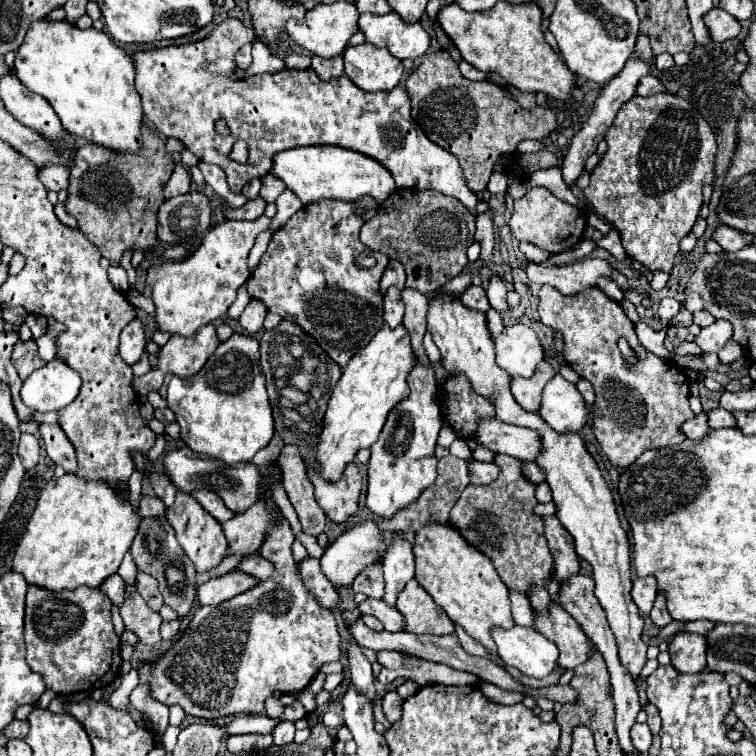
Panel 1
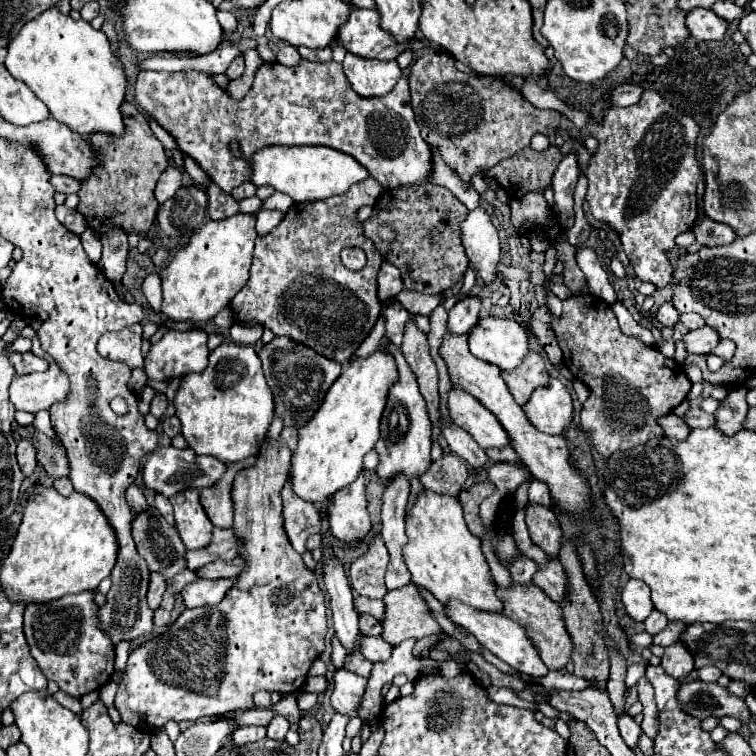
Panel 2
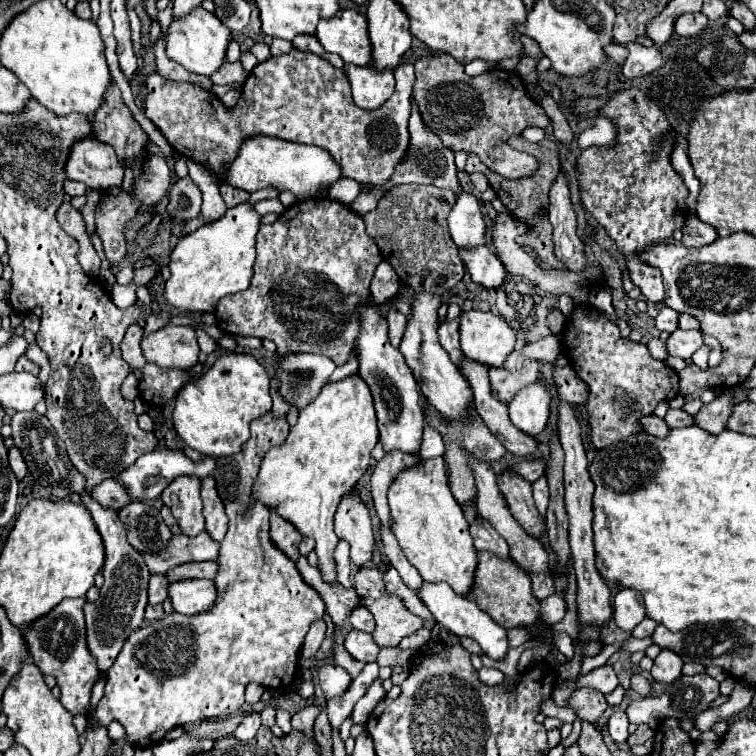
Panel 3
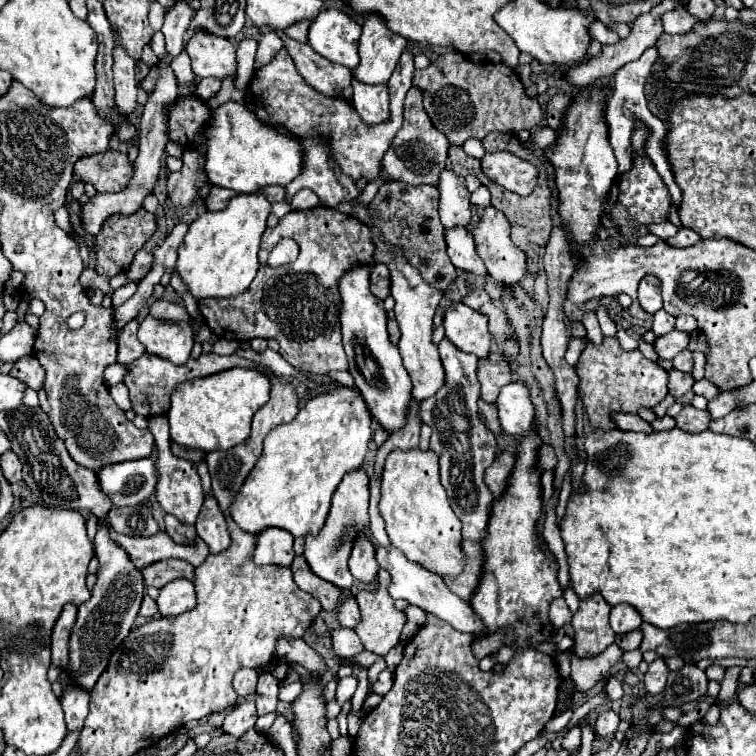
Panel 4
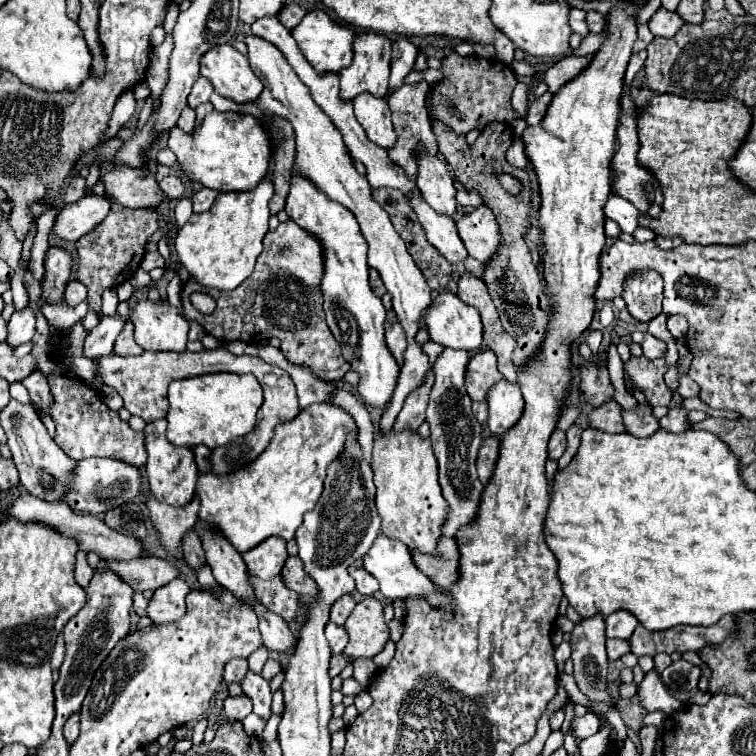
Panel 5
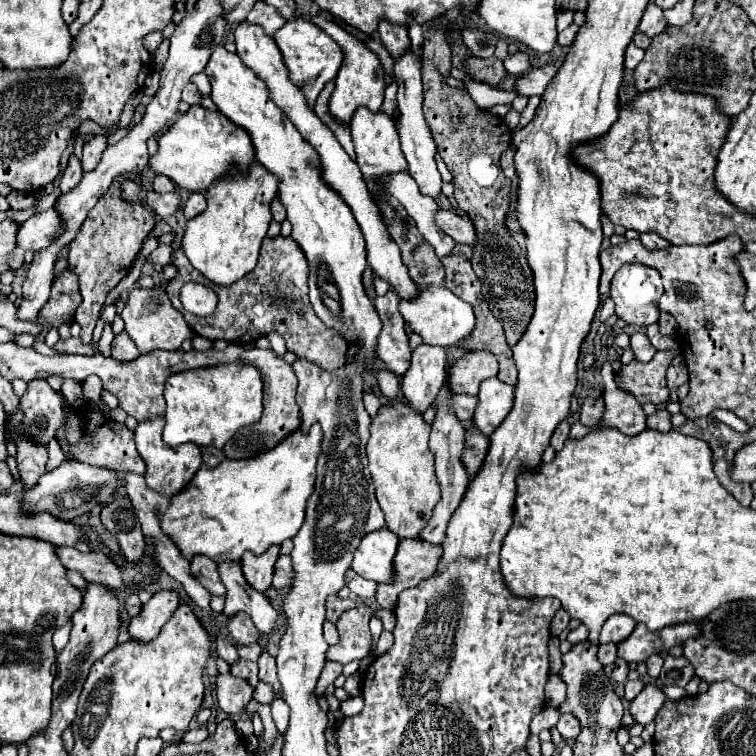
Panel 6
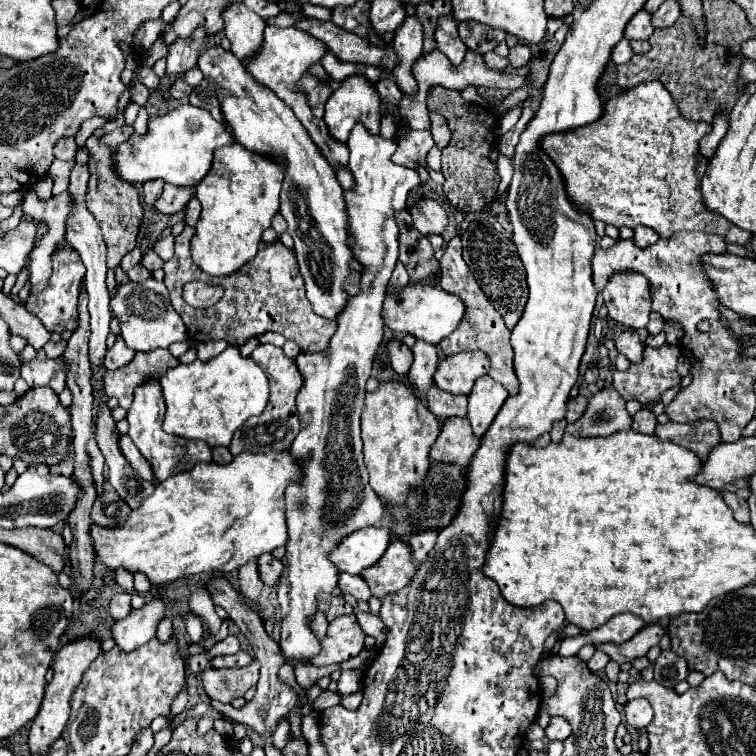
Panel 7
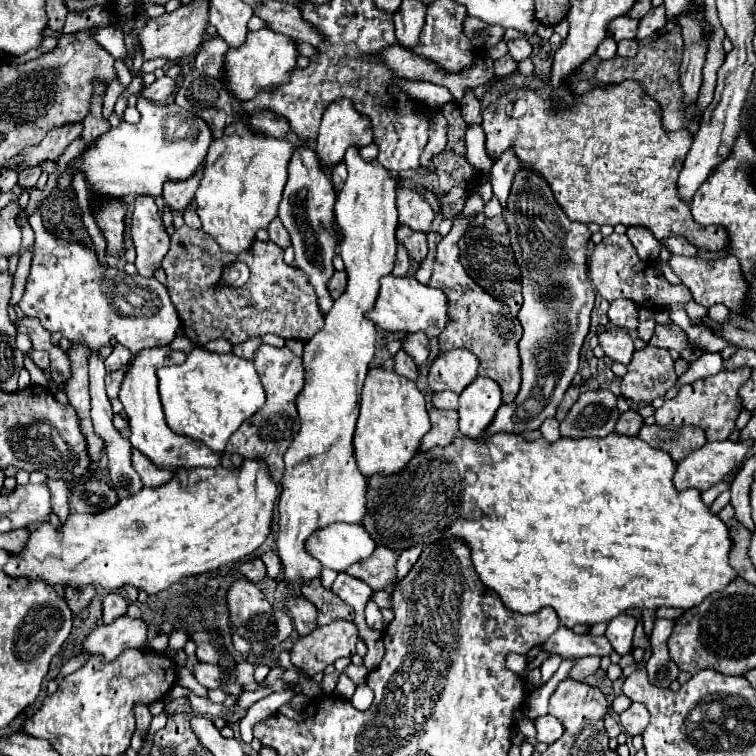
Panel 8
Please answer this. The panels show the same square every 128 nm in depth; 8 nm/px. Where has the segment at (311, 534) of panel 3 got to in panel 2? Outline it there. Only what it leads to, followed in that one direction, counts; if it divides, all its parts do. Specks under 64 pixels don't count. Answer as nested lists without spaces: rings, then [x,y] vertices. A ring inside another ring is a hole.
[[[384,342],[368,358],[354,358],[352,362],[342,364],[342,374],[330,386],[330,390],[326,394],[326,400],[322,402],[322,406],[318,408],[318,412],[314,414],[310,424],[306,424],[306,428],[302,428],[302,432],[298,432],[298,450],[292,456],[290,476],[292,476],[292,482],[294,482],[294,492],[300,498],[310,500],[310,502],[322,506],[322,510],[324,510],[324,506],[328,502],[328,496],[332,496],[336,490],[340,490],[346,484],[356,480],[356,476],[362,472],[364,454],[370,452],[374,448],[374,444],[378,442],[380,418],[382,418],[382,412],[386,408],[388,392],[396,382],[398,382],[396,360],[394,360],[394,356],[390,354],[390,350],[386,348]],[[324,550],[324,558],[328,560],[324,566],[324,574],[326,574],[324,580],[330,594],[334,630],[340,644],[346,648],[346,656],[352,656],[358,650],[358,638],[362,636],[358,628],[360,614],[354,612],[354,598],[350,592],[350,584],[344,574],[344,568],[340,566],[338,560],[332,558],[330,550]]]

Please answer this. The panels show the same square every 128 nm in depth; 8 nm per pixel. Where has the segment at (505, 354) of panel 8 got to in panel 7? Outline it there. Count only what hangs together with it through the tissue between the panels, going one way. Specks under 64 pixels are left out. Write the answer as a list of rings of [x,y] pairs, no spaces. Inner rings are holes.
[[[452,238],[448,242],[448,250],[444,252],[442,260],[440,260],[440,266],[442,266],[442,280],[440,280],[440,286],[446,290],[446,292],[452,292],[456,296],[462,298],[462,302],[466,304],[466,316],[462,320],[462,324],[458,326],[458,330],[454,330],[446,340],[442,340],[440,348],[444,350],[446,356],[450,354],[458,354],[458,352],[466,352],[466,350],[482,350],[490,356],[492,360],[492,368],[490,368],[490,376],[500,382],[510,394],[516,394],[518,392],[518,378],[514,374],[514,368],[512,368],[512,346],[510,346],[510,330],[506,328],[500,312],[496,312],[482,288],[478,286],[472,270],[466,266],[466,262],[462,260],[462,244],[460,244],[460,238]]]

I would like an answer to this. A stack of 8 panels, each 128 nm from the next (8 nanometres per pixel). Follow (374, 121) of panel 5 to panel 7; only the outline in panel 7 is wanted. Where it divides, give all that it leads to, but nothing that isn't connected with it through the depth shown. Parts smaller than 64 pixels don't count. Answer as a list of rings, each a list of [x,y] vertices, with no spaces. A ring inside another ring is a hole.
[[[356,124],[350,138],[348,138],[348,148],[350,148],[350,162],[348,168],[354,174],[356,186],[350,192],[344,192],[346,206],[348,206],[348,218],[350,218],[350,228],[352,228],[352,240],[350,246],[354,250],[354,256],[358,262],[366,266],[366,272],[362,274],[362,292],[358,296],[350,298],[350,304],[338,316],[338,330],[334,338],[330,340],[330,350],[328,352],[318,352],[318,354],[308,354],[300,352],[296,356],[298,370],[304,378],[304,384],[296,396],[296,406],[298,406],[298,416],[300,416],[300,434],[294,438],[290,452],[306,460],[304,464],[304,480],[302,486],[292,484],[288,488],[288,506],[286,506],[286,522],[290,528],[290,540],[286,542],[286,556],[282,558],[284,562],[284,572],[278,584],[278,604],[282,610],[282,624],[280,624],[280,654],[288,666],[294,666],[296,662],[310,662],[316,654],[320,654],[322,646],[316,634],[312,632],[312,620],[314,614],[318,612],[318,594],[322,592],[334,592],[338,586],[338,566],[328,560],[328,554],[352,532],[360,528],[374,526],[378,520],[384,516],[384,506],[382,500],[372,492],[372,486],[368,484],[368,472],[364,466],[364,454],[362,454],[362,438],[360,438],[360,416],[364,412],[364,386],[366,380],[370,378],[372,370],[372,358],[382,342],[384,334],[384,320],[382,320],[382,304],[386,298],[386,284],[392,276],[394,264],[398,260],[398,226],[394,220],[394,212],[402,210],[406,206],[408,192],[418,186],[418,176],[414,176],[412,168],[400,166],[392,162],[392,154],[396,152],[396,140],[386,140],[380,134],[372,134],[366,130],[364,124]]]

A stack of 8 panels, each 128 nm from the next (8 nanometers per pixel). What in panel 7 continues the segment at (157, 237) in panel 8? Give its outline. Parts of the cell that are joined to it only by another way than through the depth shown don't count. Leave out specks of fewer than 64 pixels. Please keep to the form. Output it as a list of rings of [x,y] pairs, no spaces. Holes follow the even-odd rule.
[[[150,180],[150,182],[144,182],[144,200],[146,204],[154,204],[154,200],[162,194],[162,188],[164,188],[164,180]],[[148,250],[148,252],[144,254],[144,258],[142,258],[142,266],[144,266],[146,270],[154,272],[154,270],[162,268],[162,266],[164,266],[164,262],[162,262],[162,258],[160,258],[154,250]]]

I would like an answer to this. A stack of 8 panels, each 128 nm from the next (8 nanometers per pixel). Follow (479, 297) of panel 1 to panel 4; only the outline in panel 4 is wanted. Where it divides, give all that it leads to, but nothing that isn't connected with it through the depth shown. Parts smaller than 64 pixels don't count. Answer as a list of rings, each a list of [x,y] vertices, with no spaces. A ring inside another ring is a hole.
[[[444,338],[438,344],[438,348],[440,348],[442,364],[446,368],[446,388],[440,388],[438,396],[420,402],[418,414],[422,422],[432,428],[430,448],[442,460],[440,462],[442,486],[448,492],[452,510],[464,524],[462,536],[466,540],[480,542],[488,538],[490,506],[494,502],[490,490],[484,484],[484,470],[492,464],[492,454],[498,454],[498,442],[496,436],[482,424],[476,408],[476,402],[480,398],[480,382],[476,376],[478,358],[454,348],[454,344],[450,344],[448,338]]]

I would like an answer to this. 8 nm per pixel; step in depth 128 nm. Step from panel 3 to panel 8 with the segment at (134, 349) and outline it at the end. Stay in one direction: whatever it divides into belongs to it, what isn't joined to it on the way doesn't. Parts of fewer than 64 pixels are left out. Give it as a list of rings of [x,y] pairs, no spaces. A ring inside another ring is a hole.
[[[114,344],[114,350],[112,354],[106,358],[106,370],[112,372],[112,370],[118,370],[122,368],[124,364],[128,364],[132,360],[132,352],[128,348],[122,348],[122,344]]]

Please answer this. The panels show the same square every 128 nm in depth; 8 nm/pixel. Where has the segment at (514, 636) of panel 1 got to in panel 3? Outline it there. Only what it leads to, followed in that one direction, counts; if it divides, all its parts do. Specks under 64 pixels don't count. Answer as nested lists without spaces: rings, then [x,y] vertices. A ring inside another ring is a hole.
[[[422,584],[422,588],[418,590],[422,602],[428,606],[428,610],[434,614],[434,618],[438,620],[438,624],[446,626],[450,632],[458,634],[458,636],[468,636],[472,640],[476,640],[482,648],[484,654],[488,654],[492,660],[504,660],[510,644],[508,644],[508,632],[506,628],[502,628],[490,614],[486,614],[482,608],[478,608],[476,602],[466,600],[462,596],[458,596],[448,584]]]

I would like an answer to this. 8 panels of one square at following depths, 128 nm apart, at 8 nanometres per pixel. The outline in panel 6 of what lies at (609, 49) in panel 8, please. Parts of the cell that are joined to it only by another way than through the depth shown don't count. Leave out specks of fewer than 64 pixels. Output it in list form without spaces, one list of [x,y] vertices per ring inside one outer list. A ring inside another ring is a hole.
[[[630,44],[626,48],[626,68],[632,68],[634,70],[642,58],[644,58],[644,50],[642,48],[638,48],[634,44]]]

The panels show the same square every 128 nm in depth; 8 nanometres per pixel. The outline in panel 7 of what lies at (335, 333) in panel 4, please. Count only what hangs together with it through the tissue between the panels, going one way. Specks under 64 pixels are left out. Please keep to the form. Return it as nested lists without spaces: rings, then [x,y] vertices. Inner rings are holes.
[[[186,226],[182,234],[176,236],[176,252],[174,258],[164,264],[164,284],[170,290],[170,302],[174,310],[182,316],[188,336],[196,342],[204,340],[226,340],[232,346],[244,344],[248,338],[260,336],[264,332],[278,332],[286,340],[296,342],[302,352],[326,352],[330,346],[330,338],[336,332],[336,322],[320,318],[312,312],[310,302],[304,294],[304,280],[298,270],[298,260],[292,248],[286,248],[280,240],[266,244],[262,242],[258,248],[258,256],[254,262],[246,264],[238,276],[228,276],[226,280],[214,280],[206,276],[192,260],[190,260],[190,238],[194,234],[192,226]],[[192,280],[202,280],[210,284],[220,284],[224,288],[224,296],[218,304],[208,310],[194,310],[182,300],[182,286]]]

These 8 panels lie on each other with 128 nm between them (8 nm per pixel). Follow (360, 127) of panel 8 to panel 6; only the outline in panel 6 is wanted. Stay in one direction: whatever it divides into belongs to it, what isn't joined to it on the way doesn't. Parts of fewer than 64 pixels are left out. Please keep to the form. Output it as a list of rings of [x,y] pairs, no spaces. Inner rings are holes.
[[[322,14],[318,16],[302,16],[302,18],[310,18],[314,20],[314,24],[318,24],[326,34],[330,34],[344,50],[344,60],[346,60],[346,66],[342,64],[338,76],[336,76],[336,88],[332,92],[332,98],[330,98],[330,114],[336,116],[338,120],[342,122],[350,122],[352,114],[356,112],[358,106],[366,106],[370,108],[372,112],[374,110],[380,110],[382,102],[384,102],[384,88],[386,88],[386,82],[384,82],[384,68],[380,64],[380,58],[376,52],[372,52],[362,40],[358,40],[356,36],[352,36],[350,32],[346,32],[342,26],[338,26],[336,22],[324,18]]]

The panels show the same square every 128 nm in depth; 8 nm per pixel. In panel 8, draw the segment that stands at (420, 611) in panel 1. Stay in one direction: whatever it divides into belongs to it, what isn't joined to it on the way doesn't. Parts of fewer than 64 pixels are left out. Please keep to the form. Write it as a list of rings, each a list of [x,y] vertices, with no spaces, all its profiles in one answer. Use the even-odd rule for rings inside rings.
[[[334,620],[326,626],[318,626],[306,638],[298,638],[292,646],[290,658],[308,676],[314,676],[338,658],[356,654],[356,642],[358,626],[348,620]]]

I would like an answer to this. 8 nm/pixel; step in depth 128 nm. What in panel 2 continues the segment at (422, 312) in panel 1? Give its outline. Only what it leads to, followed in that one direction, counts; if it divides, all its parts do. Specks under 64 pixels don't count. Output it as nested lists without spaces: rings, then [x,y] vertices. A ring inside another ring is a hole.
[[[414,314],[410,316],[406,328],[404,328],[404,340],[402,340],[402,354],[406,358],[406,362],[410,364],[412,372],[418,378],[418,386],[422,396],[426,398],[428,404],[428,412],[432,418],[432,424],[438,424],[438,404],[440,404],[440,396],[438,396],[438,368],[430,358],[430,348],[428,348],[428,340],[426,334],[416,326],[414,322]]]

